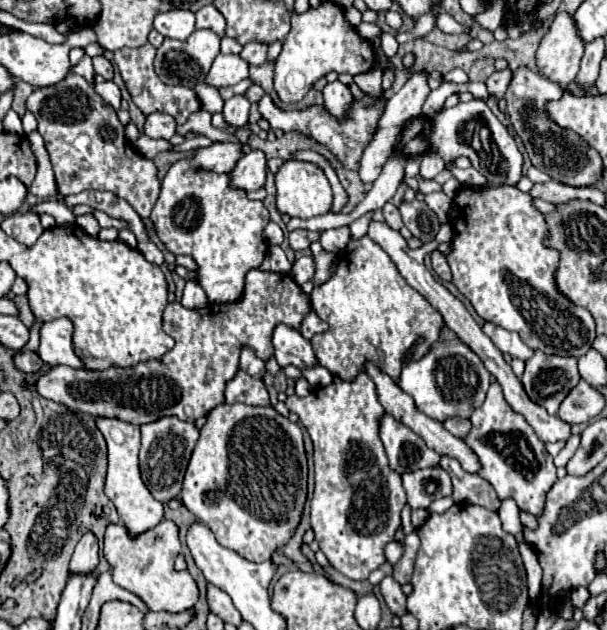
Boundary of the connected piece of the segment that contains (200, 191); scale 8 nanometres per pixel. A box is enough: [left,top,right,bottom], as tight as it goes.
[152,158,268,304]

